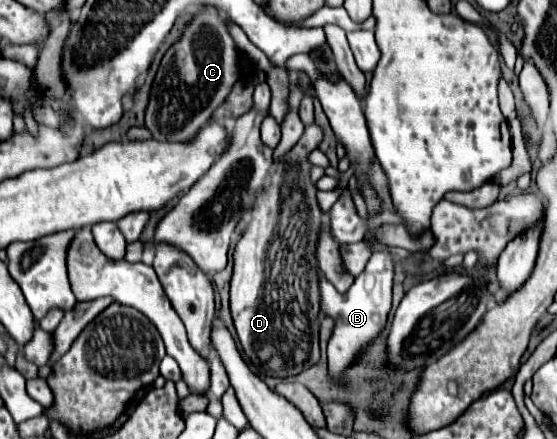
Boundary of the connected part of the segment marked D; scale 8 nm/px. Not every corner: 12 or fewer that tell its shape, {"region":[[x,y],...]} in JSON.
{"region":[[305,125],[233,253],[231,317],[265,377],[319,361],[321,209]]}

